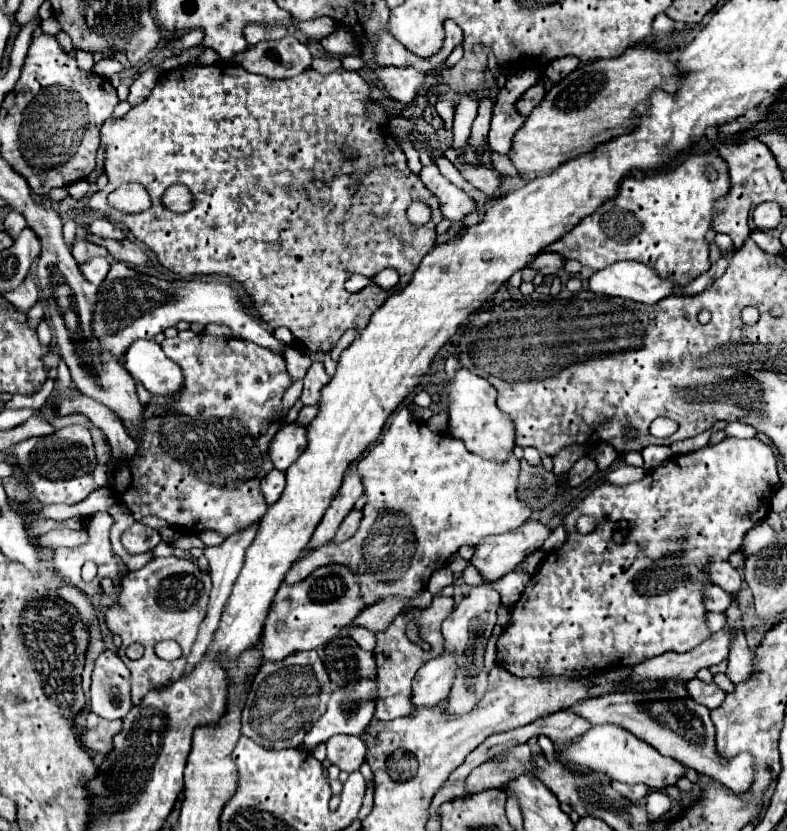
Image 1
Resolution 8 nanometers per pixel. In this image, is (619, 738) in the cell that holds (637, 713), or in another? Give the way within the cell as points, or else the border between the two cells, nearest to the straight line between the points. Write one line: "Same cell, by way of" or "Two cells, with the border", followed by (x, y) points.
Two cells, with the border (591, 726), (606, 723), (619, 725), (636, 735), (638, 739), (655, 747), (661, 754), (673, 757), (683, 766)

